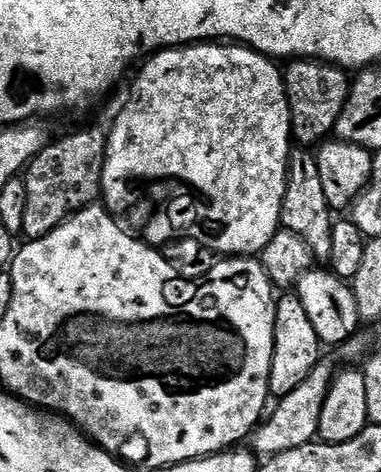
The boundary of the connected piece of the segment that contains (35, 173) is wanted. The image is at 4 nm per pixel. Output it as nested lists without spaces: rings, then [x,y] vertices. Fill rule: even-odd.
[[[84,129],[61,141],[53,140],[23,170],[26,187],[26,215],[22,219],[23,236],[45,237],[63,225],[73,213],[93,204],[100,197],[100,175],[104,166],[105,130]]]

